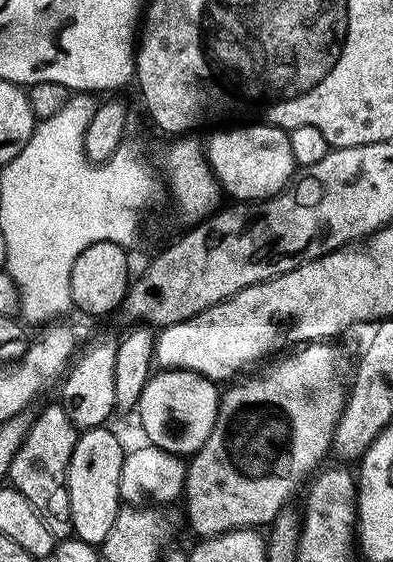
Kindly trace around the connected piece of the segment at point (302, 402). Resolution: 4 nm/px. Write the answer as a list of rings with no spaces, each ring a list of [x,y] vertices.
[[[311,341],[299,346],[297,349],[291,350],[294,351],[291,355],[286,355],[283,359],[278,359],[275,363],[268,364],[263,371],[258,371],[255,375],[248,376],[247,379],[239,378],[237,381],[231,382],[229,386],[227,386],[231,387],[228,388],[227,391],[225,388],[225,390],[221,392],[218,400],[216,421],[212,425],[212,433],[208,433],[208,441],[204,441],[200,444],[198,450],[194,452],[192,458],[189,460],[186,468],[186,486],[184,492],[186,519],[190,522],[191,529],[198,534],[198,537],[222,535],[226,531],[258,529],[261,528],[261,523],[263,523],[263,525],[273,523],[275,516],[289,504],[286,502],[293,497],[294,490],[302,483],[302,478],[304,478],[304,483],[307,476],[323,462],[321,459],[324,458],[326,454],[328,456],[331,454],[334,430],[338,424],[339,417],[342,415],[342,410],[346,407],[346,396],[348,394],[348,379],[347,376],[346,379],[342,376],[342,355],[333,347],[334,345],[335,344],[330,341]]]

